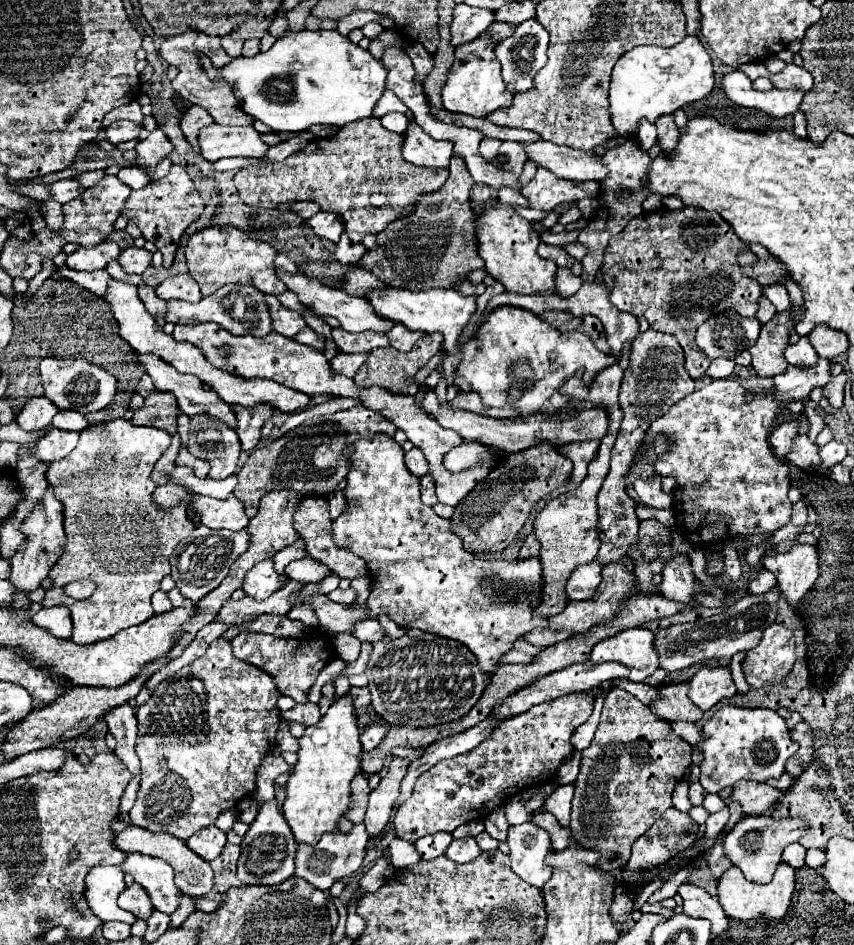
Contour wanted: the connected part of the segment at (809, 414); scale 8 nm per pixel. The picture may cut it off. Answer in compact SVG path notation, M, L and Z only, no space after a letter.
M807 407L805 409L805 416L810 424L810 430L807 436L812 443L815 443L817 435L825 426L823 418L821 417L820 410L816 410L813 407Z

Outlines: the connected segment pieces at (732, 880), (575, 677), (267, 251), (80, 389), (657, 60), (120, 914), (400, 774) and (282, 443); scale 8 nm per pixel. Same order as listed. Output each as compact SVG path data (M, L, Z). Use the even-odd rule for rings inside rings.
M784 861L776 867L772 883L768 883L768 885L750 883L742 875L742 871L738 871L738 867L734 867L734 865L728 871L724 871L724 875L718 879L718 901L724 909L724 913L738 921L750 921L750 919L758 919L758 917L782 919L790 907L792 891L794 891L794 869ZM778 897L784 897L784 899L778 899Z
M578 663L578 665L570 665L570 667L564 667L560 671L554 671L550 673L546 679L538 679L534 681L532 685L520 689L518 693L510 695L506 701L502 701L500 705L494 707L492 715L498 715L498 717L514 717L514 715L520 715L524 711L528 711L532 705L538 705L538 703L544 703L544 701L552 701L552 699L558 699L558 697L564 697L568 693L574 693L574 691L588 691L588 689L594 689L594 687L600 687L602 681L614 681L614 679L628 679L630 675L630 669L622 667L622 663Z
M208 227L198 233L194 233L188 239L186 245L186 261L190 267L190 275L200 285L202 295L212 295L220 287L228 283L240 283L240 285L252 285L262 293L282 295L286 291L286 285L282 279L278 279L274 269L274 257L276 251L268 243L250 239L244 231L236 227Z
M46 357L40 361L40 377L44 383L46 397L58 409L74 409L82 415L96 413L104 409L116 395L116 379L104 369L88 363L86 359L52 359Z
M686 35L674 47L636 47L626 51L618 59L610 81L610 113L618 137L636 133L636 121L646 117L652 123L666 113L674 113L686 103L698 101L708 95L714 87L712 59L702 41L694 35Z
M92 867L84 879L86 903L90 911L104 923L116 919L116 921L124 921L132 925L136 919L132 913L120 909L116 903L118 895L126 887L122 877L124 873L118 867Z
M394 759L388 767L388 773L380 779L378 787L372 789L368 811L364 817L366 831L370 833L370 837L380 837L382 831L386 829L386 825L392 817L394 799L398 797L398 789L406 775L408 765L410 765L410 761L406 761L406 759Z
M356 405L346 411L338 411L334 415L306 421L300 427L288 431L280 439L272 441L266 447L254 449L246 459L244 467L238 473L238 485L234 497L244 503L244 511L248 519L252 519L258 511L260 497L266 491L274 489L292 489L306 497L320 497L338 487L338 483L346 477L350 467L346 459L346 451L350 449L350 435L370 435L370 433L386 433L394 435L396 427L388 419L382 419L378 411L370 411L370 407Z

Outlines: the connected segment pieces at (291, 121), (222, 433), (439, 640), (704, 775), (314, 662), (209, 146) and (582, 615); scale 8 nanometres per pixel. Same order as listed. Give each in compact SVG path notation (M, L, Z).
M286 31L268 51L260 51L254 57L234 57L226 67L214 67L210 59L198 53L198 59L210 79L224 79L230 91L238 99L242 111L272 127L278 133L300 133L312 125L344 127L356 119L372 117L372 107L386 89L386 69L382 61L374 59L366 49L352 43L338 31Z
M196 415L190 419L188 451L210 463L210 477L228 477L236 471L240 455L240 439L234 429L226 427L210 415Z
M426 633L424 637L404 635L400 639L386 637L376 641L366 667L366 677L368 677L368 689L372 693L372 709L380 717L384 717L390 725L406 725L406 727L432 727L438 723L460 719L470 711L470 707L474 707L484 687L490 683L490 675L482 673L478 661L474 659L474 653L466 649L466 645L430 633Z
M720 707L702 727L706 735L694 747L700 749L700 783L708 793L720 793L724 787L734 787L738 781L778 779L786 771L786 761L798 753L798 745L790 739L786 719L768 707Z
M310 629L300 639L280 639L280 637L264 635L264 633L242 633L232 639L232 649L234 649L236 659L252 663L252 665L260 667L262 671L274 675L276 683L278 683L278 691L282 695L292 697L296 703L308 701L306 695L308 695L310 687L314 685L320 669L330 659L334 659L334 645L332 645L330 635L320 633L316 629Z
M210 125L198 135L200 153L208 161L222 157L264 157L270 145L262 141L262 135L252 127L224 127Z
M608 563L608 565L602 567L602 583L600 583L594 599L590 599L590 601L570 601L564 607L562 613L548 617L548 627L534 629L534 631L530 631L530 635L522 635L522 641L532 643L532 645L540 645L540 647L548 647L548 645L554 645L554 643L560 643L560 641L568 639L572 633L582 633L582 631L586 631L594 625L606 623L618 611L618 601L622 597L626 597L630 591L634 591L630 571L620 563Z

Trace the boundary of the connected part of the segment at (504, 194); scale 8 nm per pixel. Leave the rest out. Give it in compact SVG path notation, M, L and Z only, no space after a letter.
M500 187L498 189L498 199L500 203L510 203L510 205L522 205L522 207L528 207L528 201L520 195L520 191L512 189L512 187Z

